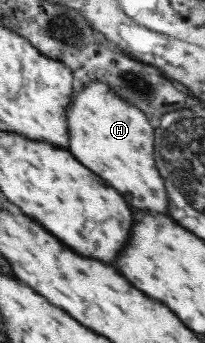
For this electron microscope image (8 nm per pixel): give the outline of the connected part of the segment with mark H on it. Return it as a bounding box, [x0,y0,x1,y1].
[71,80,169,211]

